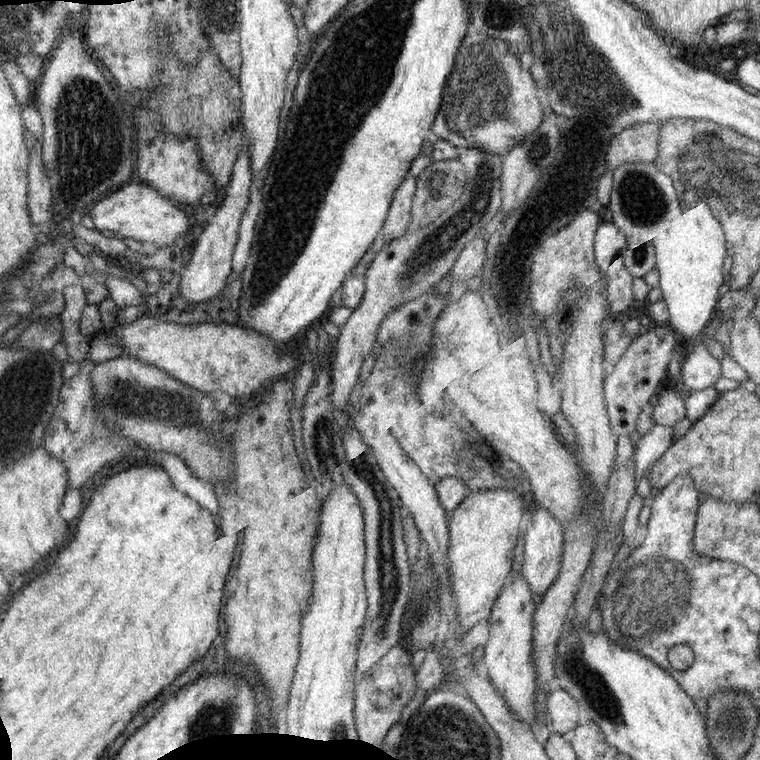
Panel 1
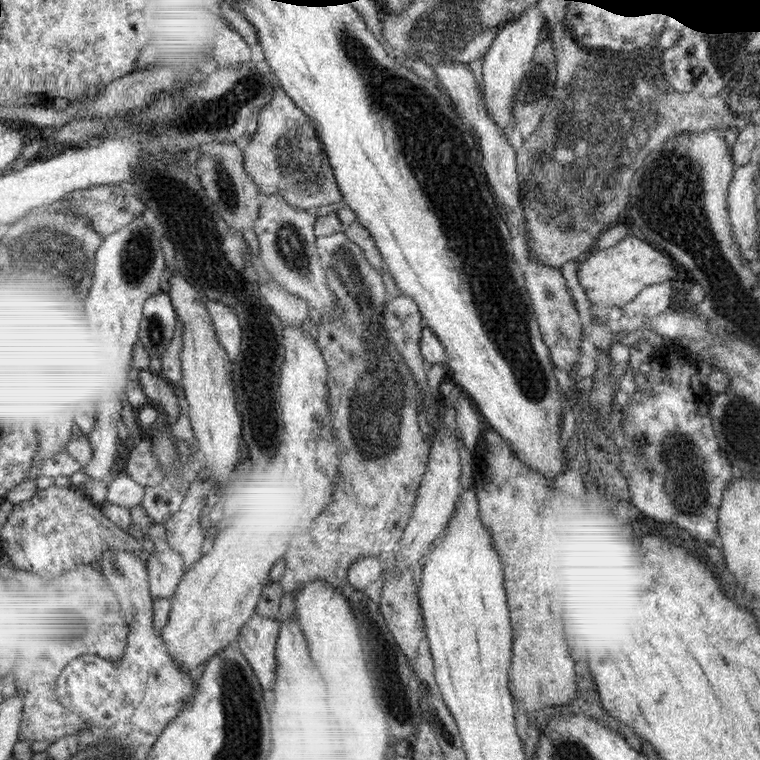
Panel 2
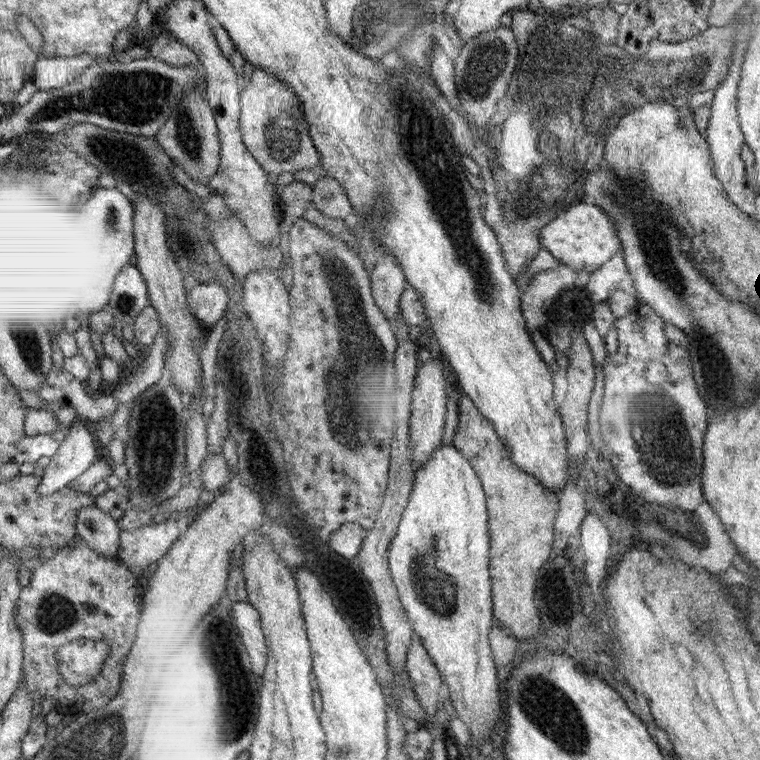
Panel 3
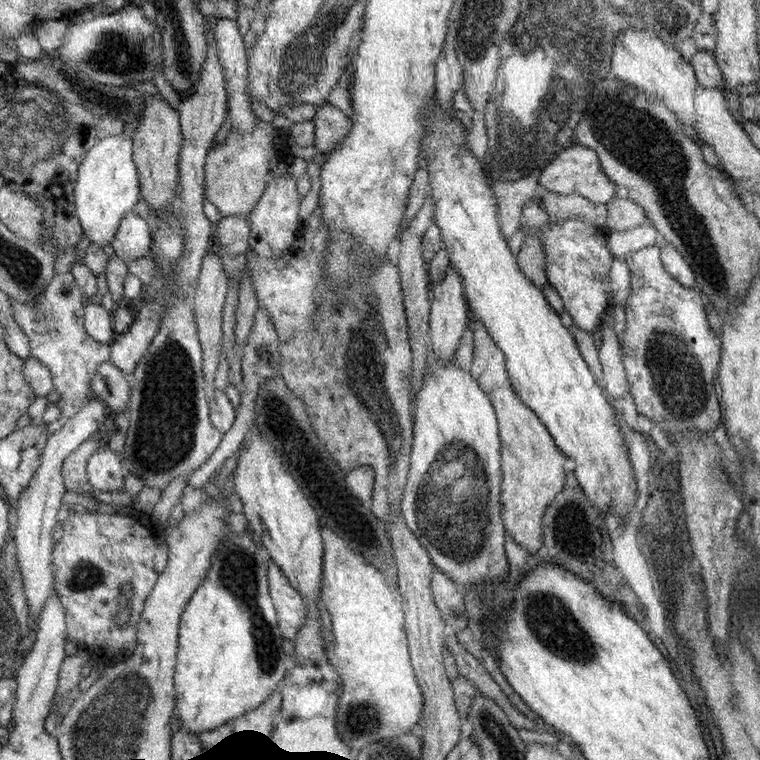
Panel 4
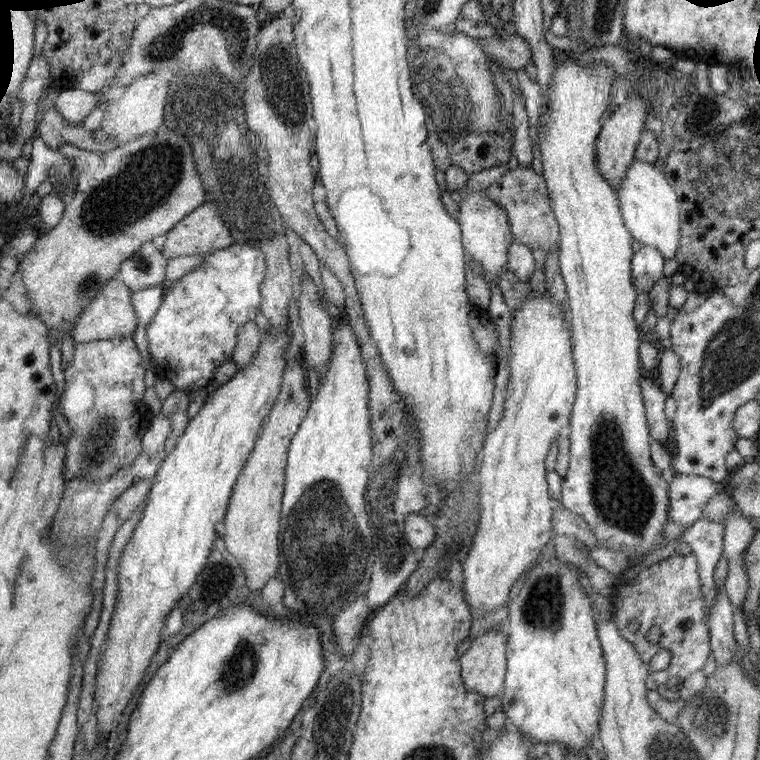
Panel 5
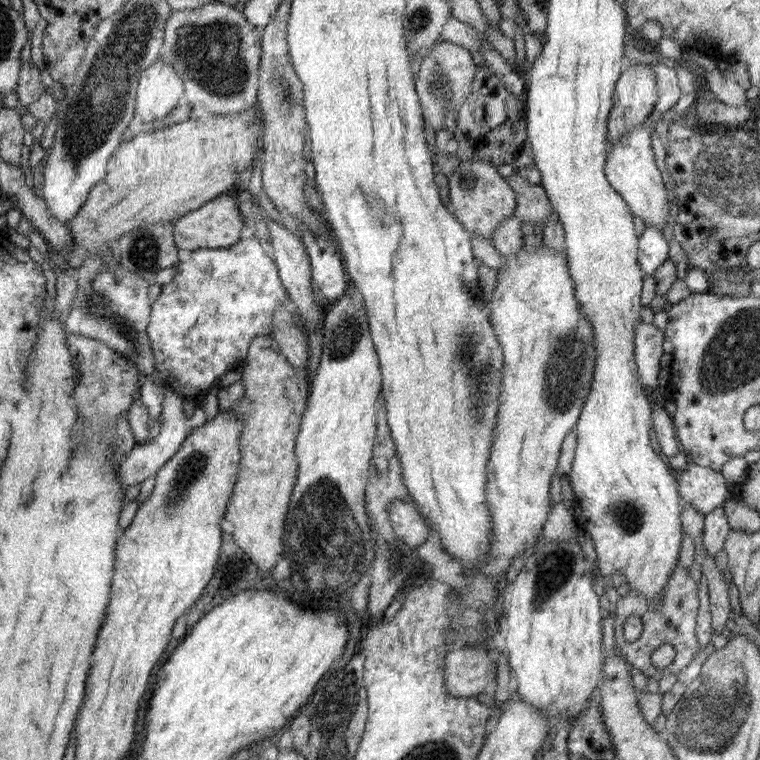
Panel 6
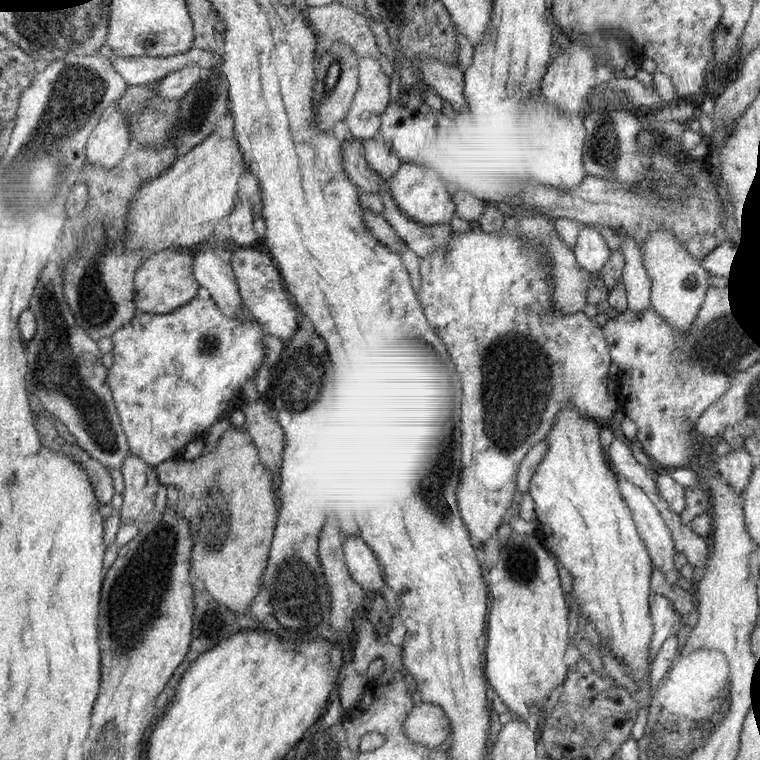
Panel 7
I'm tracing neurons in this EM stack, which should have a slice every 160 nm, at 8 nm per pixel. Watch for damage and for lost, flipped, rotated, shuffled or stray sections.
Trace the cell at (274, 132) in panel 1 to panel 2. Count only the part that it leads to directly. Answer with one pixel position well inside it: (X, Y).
(505, 60)

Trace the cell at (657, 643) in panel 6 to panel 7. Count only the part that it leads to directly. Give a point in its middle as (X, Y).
(666, 621)

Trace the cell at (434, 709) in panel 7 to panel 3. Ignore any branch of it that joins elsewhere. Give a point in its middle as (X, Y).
(246, 618)

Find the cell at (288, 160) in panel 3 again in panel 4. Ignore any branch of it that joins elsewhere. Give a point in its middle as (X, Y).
(297, 60)

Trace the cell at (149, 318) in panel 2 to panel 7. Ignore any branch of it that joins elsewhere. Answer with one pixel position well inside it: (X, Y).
(591, 252)

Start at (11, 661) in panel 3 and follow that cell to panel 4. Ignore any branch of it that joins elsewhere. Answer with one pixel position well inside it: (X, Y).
(37, 507)

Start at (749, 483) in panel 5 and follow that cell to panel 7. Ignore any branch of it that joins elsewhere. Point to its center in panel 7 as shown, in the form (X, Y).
(736, 469)

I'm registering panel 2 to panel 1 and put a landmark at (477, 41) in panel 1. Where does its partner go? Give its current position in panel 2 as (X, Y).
(290, 108)

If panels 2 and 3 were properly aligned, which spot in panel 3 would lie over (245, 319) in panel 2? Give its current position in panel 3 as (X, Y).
(220, 295)

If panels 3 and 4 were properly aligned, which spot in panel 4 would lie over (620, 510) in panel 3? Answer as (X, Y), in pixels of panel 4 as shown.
(637, 447)

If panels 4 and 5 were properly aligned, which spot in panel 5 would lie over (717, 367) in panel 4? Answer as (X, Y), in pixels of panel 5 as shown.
(56, 433)

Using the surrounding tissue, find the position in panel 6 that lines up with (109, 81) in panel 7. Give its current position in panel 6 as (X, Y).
(176, 13)

